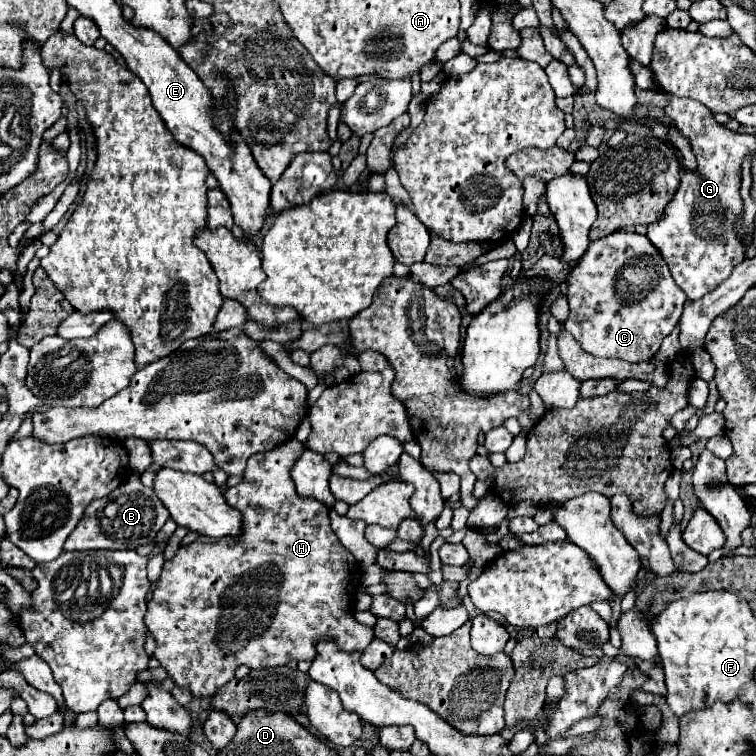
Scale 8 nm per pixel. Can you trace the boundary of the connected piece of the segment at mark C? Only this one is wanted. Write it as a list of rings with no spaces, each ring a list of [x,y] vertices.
[[[615,231],[599,241],[591,241],[583,259],[569,273],[565,283],[569,289],[571,315],[565,323],[565,331],[575,337],[585,353],[629,363],[649,361],[659,351],[661,341],[675,329],[687,297],[677,289],[669,271],[657,271],[659,277],[649,285],[645,297],[627,301],[625,295],[617,293],[617,279],[623,269],[641,257],[645,257],[645,235]]]

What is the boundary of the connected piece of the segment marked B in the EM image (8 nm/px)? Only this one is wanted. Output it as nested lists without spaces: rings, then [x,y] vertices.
[[[133,473],[125,483],[121,483],[115,491],[111,491],[111,497],[101,497],[93,501],[85,515],[81,517],[75,531],[69,535],[65,543],[65,551],[89,551],[89,549],[137,549],[141,545],[147,545],[155,539],[157,531],[165,525],[169,519],[169,511],[157,499],[155,491],[151,487],[145,487],[141,483],[141,475]]]

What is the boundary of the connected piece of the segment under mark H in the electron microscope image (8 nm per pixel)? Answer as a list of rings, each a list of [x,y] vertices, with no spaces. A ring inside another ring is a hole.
[[[289,439],[287,443],[283,443],[281,447],[275,447],[273,451],[265,451],[265,453],[257,453],[251,455],[247,461],[247,469],[243,475],[243,481],[237,487],[229,487],[225,491],[225,499],[231,507],[239,509],[243,513],[243,529],[239,537],[221,537],[221,539],[209,539],[209,537],[197,537],[191,545],[187,547],[179,547],[179,551],[175,553],[175,557],[171,561],[167,561],[163,565],[163,573],[161,579],[157,583],[157,589],[153,591],[153,599],[147,605],[147,613],[145,613],[145,625],[149,629],[149,633],[155,637],[157,641],[157,649],[153,653],[153,657],[161,663],[161,667],[167,669],[169,677],[179,685],[179,687],[187,687],[193,691],[195,697],[199,699],[207,699],[211,697],[221,685],[225,685],[227,681],[233,679],[235,669],[239,665],[247,665],[251,669],[263,669],[263,667],[275,667],[275,665],[287,665],[289,661],[303,661],[309,659],[313,661],[317,651],[315,645],[323,639],[333,639],[337,643],[337,647],[345,649],[345,651],[357,651],[357,649],[365,649],[371,641],[373,641],[373,629],[365,627],[361,623],[355,621],[353,617],[353,599],[357,593],[357,587],[361,585],[361,571],[359,565],[355,561],[355,557],[351,555],[351,551],[343,551],[331,525],[329,525],[329,511],[315,499],[301,499],[295,491],[295,483],[291,479],[291,467],[295,463],[297,457],[301,457],[301,451],[305,449],[305,445],[299,439]]]

